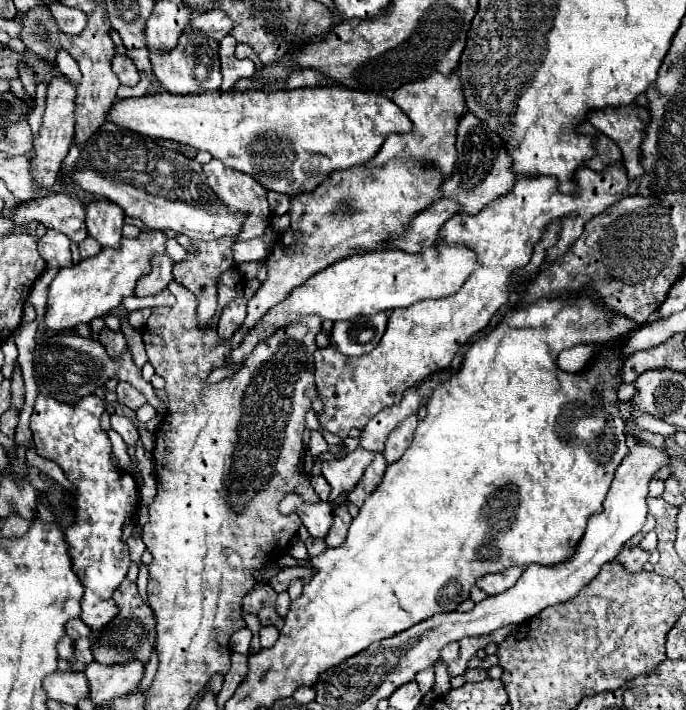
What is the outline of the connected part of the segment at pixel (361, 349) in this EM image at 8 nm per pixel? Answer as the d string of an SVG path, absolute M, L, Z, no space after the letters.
M379 311L369 317L351 317L347 321L335 321L331 339L343 355L365 355L373 351L387 325L387 313Z

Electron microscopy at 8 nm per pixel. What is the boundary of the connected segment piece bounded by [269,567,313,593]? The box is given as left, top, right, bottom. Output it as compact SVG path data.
M287 567L287 569L281 569L277 575L273 575L273 577L269 579L269 585L271 585L273 591L281 593L281 591L287 591L289 581L293 581L293 579L307 579L307 577L313 577L313 569Z

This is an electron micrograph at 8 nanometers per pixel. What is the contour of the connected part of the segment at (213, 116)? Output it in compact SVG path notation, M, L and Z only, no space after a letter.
M341 85L327 87L303 87L283 91L211 91L203 95L175 95L159 91L155 95L143 95L133 99L121 99L109 111L109 121L141 133L145 137L171 139L195 147L197 151L209 151L215 159L221 159L227 167L243 171L255 177L267 191L297 195L307 193L319 185L331 171L349 169L353 165L365 165L381 149L389 133L409 133L413 123L409 117L387 97L377 93L365 93L347 89Z

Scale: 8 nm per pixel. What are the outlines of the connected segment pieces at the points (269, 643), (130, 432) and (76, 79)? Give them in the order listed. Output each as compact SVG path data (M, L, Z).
M261 627L259 638L262 648L272 647L279 638L279 629L277 627Z
M111 415L111 427L125 439L127 445L135 445L139 439L137 429L133 427L133 423L127 417L119 417L119 415Z
M60 49L58 51L56 65L59 71L61 71L70 81L74 82L76 85L81 82L82 74L79 66L66 50Z

